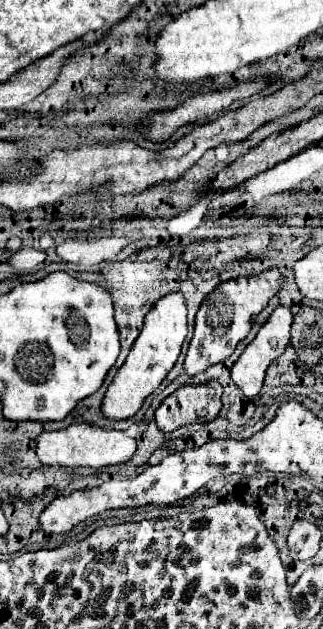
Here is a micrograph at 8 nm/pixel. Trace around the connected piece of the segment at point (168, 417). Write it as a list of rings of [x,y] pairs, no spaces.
[[[215,379],[199,385],[181,385],[157,407],[157,427],[169,433],[189,423],[215,419],[221,409],[221,393],[223,389]]]

